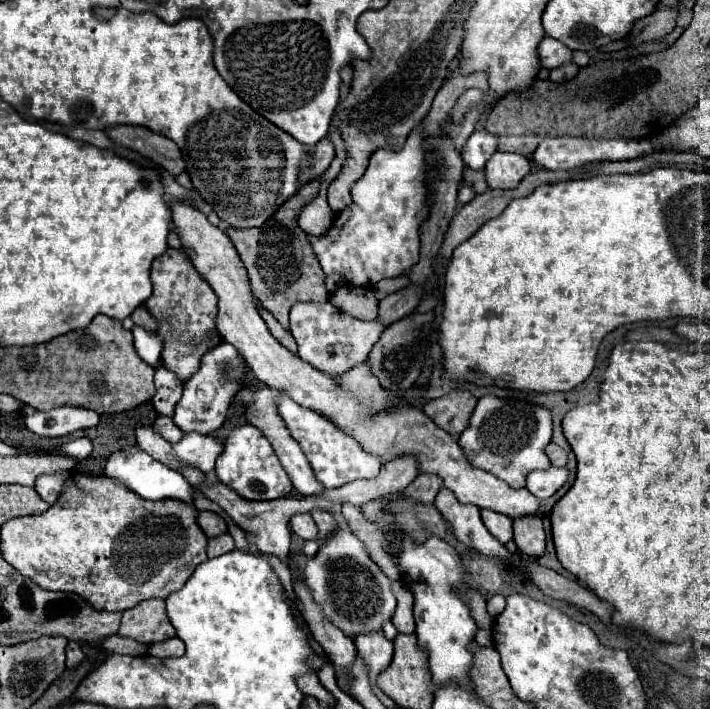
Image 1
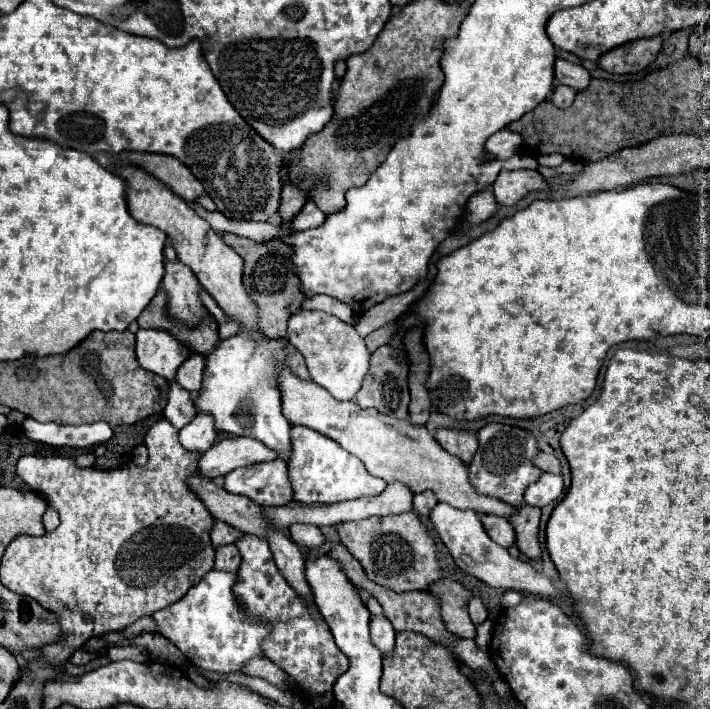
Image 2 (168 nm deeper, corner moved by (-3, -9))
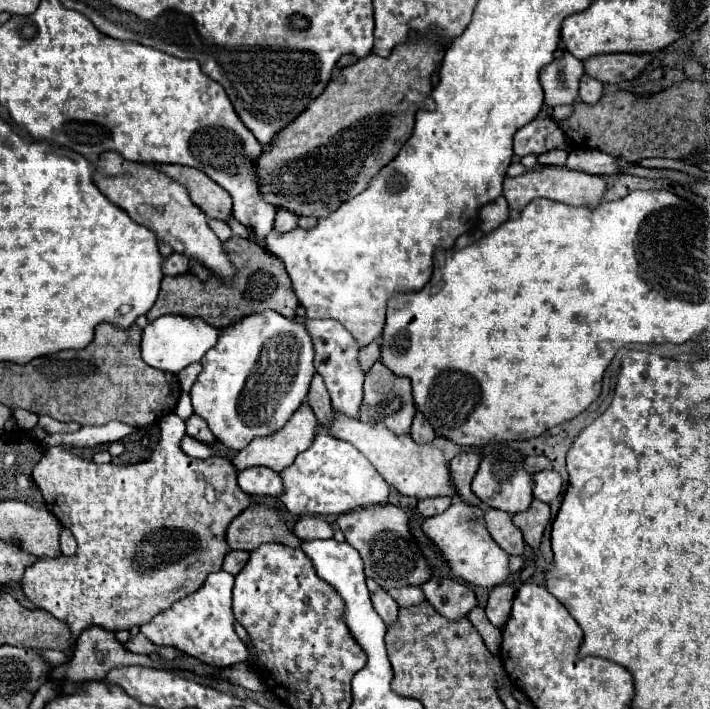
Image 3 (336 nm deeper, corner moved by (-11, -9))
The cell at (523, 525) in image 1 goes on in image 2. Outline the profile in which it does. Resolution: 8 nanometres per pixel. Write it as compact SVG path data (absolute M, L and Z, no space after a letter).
M522 505L520 509L514 511L510 517L510 523L516 531L516 545L518 549L530 557L538 559L540 557L540 543L538 543L538 525L540 525L540 509L538 507L528 507Z

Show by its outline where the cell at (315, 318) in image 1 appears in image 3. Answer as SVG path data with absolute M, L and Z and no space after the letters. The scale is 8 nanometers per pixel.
M306 317L302 323L304 323L308 335L312 337L314 367L324 377L334 411L358 417L358 409L360 409L362 395L364 395L362 385L364 385L364 377L366 377L366 373L362 371L362 367L358 363L358 353L360 353L358 341L354 339L354 335L350 331L346 331L342 327L342 323L338 323L334 319L308 319Z

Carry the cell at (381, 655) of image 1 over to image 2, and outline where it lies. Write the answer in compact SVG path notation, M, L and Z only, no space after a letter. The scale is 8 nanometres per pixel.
M372 615L370 619L370 635L372 635L372 643L382 651L382 653L390 653L394 649L394 627L388 621L388 617L380 615Z

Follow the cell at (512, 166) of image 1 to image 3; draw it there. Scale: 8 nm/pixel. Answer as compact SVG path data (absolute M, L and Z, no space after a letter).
M544 167L540 171L528 171L518 177L506 177L504 179L504 197L510 205L510 209L522 211L532 199L546 197L552 201L560 201L566 205L596 205L602 201L606 183L598 175L588 175L582 171L572 171L568 167Z

